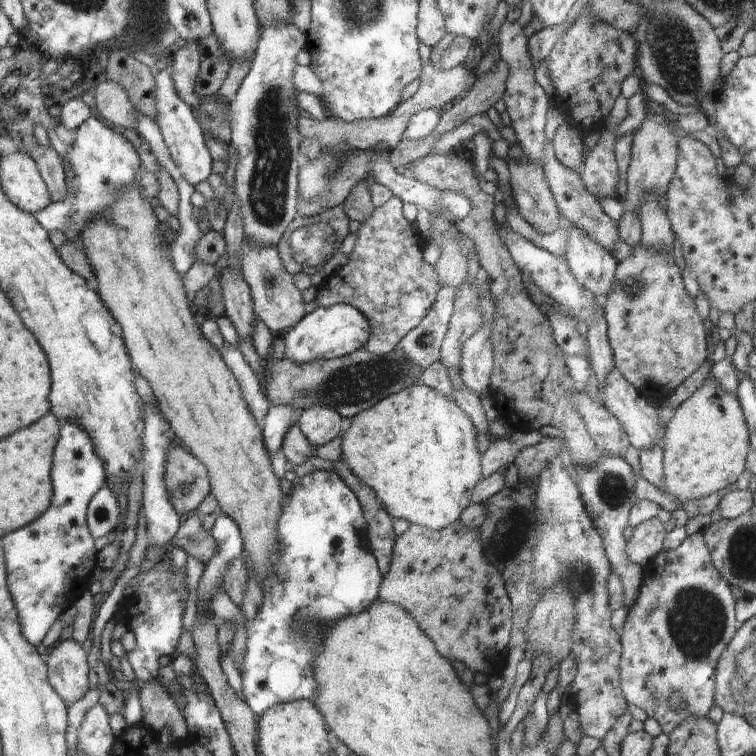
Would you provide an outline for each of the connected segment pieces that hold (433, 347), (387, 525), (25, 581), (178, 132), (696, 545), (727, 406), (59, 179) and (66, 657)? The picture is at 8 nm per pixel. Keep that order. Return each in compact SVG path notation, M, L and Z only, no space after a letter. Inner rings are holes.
M440 287L427 316L395 347L408 362L425 368L441 361L441 345L454 311L457 292L458 288Z
M344 460L334 462L335 473L344 476L344 480L348 480L348 484L352 484L352 492L356 492L355 496L363 504L364 517L368 522L368 542L370 542L372 552L375 553L376 561L379 564L380 572L386 576L391 568L390 554L394 554L392 546L394 545L394 530L392 530L392 516L384 510L383 502L376 496L372 488L368 488L363 480L360 480Z
M70 420L62 421L60 425L50 474L53 496L48 510L26 527L3 538L8 584L16 612L19 612L20 628L34 646L44 640L54 620L74 607L78 598L89 590L90 574L96 564L96 548L92 534L88 534L87 512L108 478L107 465L100 460L95 441L86 428L80 428Z
M170 69L158 71L154 75L156 82L156 124L162 134L171 160L176 164L177 172L188 182L196 186L208 179L212 171L212 158L206 148L204 136L198 118L189 105L177 96L170 74Z
M703 531L688 536L678 548L662 549L656 560L643 571L643 575L638 598L628 612L621 633L624 646L620 660L620 668L624 668L623 696L628 696L628 704L641 708L649 718L656 719L662 726L662 733L669 736L688 716L704 718L714 705L716 666L724 648L737 632L734 596L730 592L730 582L712 564ZM672 694L680 698L678 711L668 704Z
M712 376L704 380L704 384L692 394L683 404L675 410L673 417L666 426L664 432L663 464L664 478L663 492L670 494L672 500L680 502L690 499L700 499L708 494L716 493L716 490L724 488L726 484L738 481L738 476L744 472L744 462L751 450L750 429L747 427L746 414L739 404L737 394L722 390Z
M39 146L37 155L34 156L35 164L42 173L42 178L50 190L52 203L64 200L67 186L63 160L52 146Z
M72 639L57 642L46 664L52 688L68 706L88 692L88 662L82 644Z

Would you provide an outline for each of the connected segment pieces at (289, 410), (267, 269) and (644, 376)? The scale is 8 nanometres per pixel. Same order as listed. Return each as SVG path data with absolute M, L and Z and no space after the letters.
M269 406L263 423L264 448L275 456L284 443L288 428L296 423L296 408L292 406Z
M244 241L240 250L240 271L244 280L251 286L255 314L270 332L286 332L288 328L294 328L305 316L302 291L294 285L292 275L284 269L279 256L278 248L266 248L256 242Z
M638 244L632 254L618 262L615 283L604 305L604 319L607 323L607 336L614 354L615 368L645 398L666 399L674 390L704 364L706 342L702 320L694 308L692 296L682 284L682 274L668 252L656 252Z

